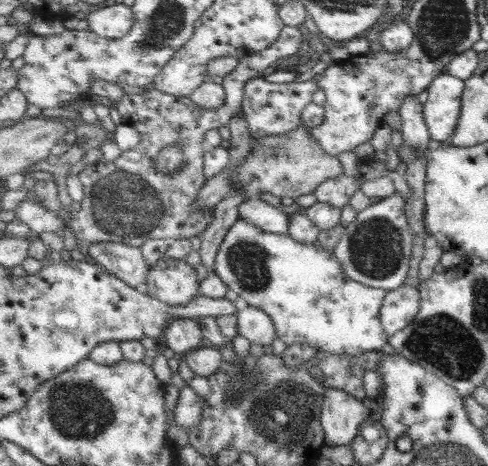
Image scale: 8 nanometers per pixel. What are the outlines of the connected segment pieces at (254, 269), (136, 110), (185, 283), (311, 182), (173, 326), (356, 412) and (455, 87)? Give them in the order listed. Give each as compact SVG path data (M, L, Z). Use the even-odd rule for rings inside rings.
M238 218L225 233L218 246L212 266L213 273L221 282L233 290L241 305L262 310L273 323L275 336L286 346L306 344L317 348L317 352L359 356L367 351L386 350L388 336L382 331L378 314L386 290L365 286L347 278L341 267L317 242L305 244L293 240L289 235L265 232L246 220Z
M283 26L279 36L271 46L257 53L243 55L235 68L229 74L220 78L222 89L225 93L225 100L217 110L205 110L197 107L191 97L177 97L154 88L145 90L142 93L126 94L122 101L116 104L116 108L123 116L124 124L133 126L141 133L142 141L137 147L124 153L114 160L98 161L93 164L82 164L77 168L77 176L85 187L85 200L81 204L79 212L72 211L71 230L74 236L80 240L78 248L86 253L87 248L96 242L123 242L131 246L140 247L153 238L162 238L168 241L174 239L199 237L207 228L208 222L212 218L213 208L206 210L195 208L195 197L199 188L204 183L202 175L202 152L206 149L204 144L204 132L210 129L217 130L225 127L233 114L240 110L242 101L242 88L246 80L263 75L280 62L292 61L296 58L299 47L307 35L301 27ZM173 143L180 144L184 150L185 160L182 166L173 173L159 173L156 170L156 158L163 147L167 148Z
M163 258L150 269L148 294L166 302L169 306L185 306L198 295L198 281L195 266L185 260L177 262L173 258Z
M301 125L285 134L261 137L252 145L250 142L250 151L243 162L236 168L236 180L242 194L249 198L268 192L279 199L284 196L294 199L313 192L320 182L343 173L338 158L325 154L307 127Z
M177 318L169 323L161 340L170 354L181 357L197 349L202 332L195 319Z
M323 389L320 427L325 444L347 446L368 418L371 405L337 389Z
M450 74L437 75L427 86L427 100L422 104L422 116L425 127L431 140L437 142L447 142L453 134L457 115L459 115L459 104L464 80L459 80Z

